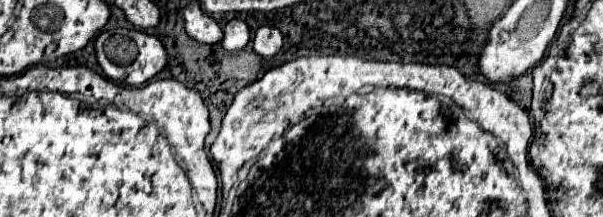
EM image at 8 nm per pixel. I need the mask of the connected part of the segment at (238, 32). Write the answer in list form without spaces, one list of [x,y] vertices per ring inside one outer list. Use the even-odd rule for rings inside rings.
[[[233,18],[225,28],[225,38],[221,42],[221,46],[229,52],[235,52],[235,50],[241,50],[245,48],[245,44],[249,42],[249,28],[243,20],[239,18]]]

